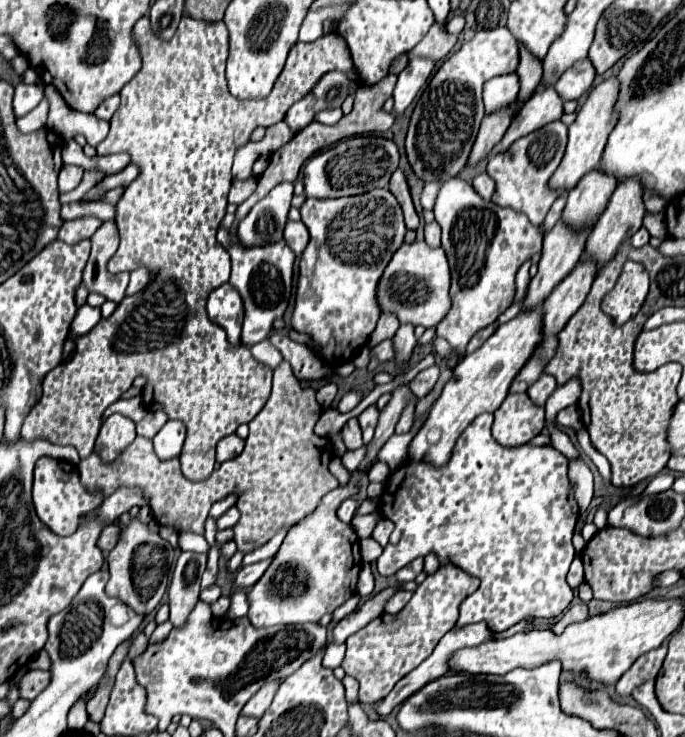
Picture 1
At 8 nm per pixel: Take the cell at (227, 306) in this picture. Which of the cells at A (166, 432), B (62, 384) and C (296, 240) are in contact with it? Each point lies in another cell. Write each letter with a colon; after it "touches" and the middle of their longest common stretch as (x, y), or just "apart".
A: apart
B: touches (216, 322)
C: apart

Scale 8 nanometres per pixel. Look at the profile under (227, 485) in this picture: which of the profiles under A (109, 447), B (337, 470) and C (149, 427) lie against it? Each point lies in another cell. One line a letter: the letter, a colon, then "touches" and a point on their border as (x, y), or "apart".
A: touches (118, 456)
B: touches (333, 474)
C: touches (145, 436)

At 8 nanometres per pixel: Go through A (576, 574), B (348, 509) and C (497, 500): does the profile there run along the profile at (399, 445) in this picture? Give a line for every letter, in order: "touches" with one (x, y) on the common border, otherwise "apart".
A: apart
B: apart
C: touches (399, 465)

